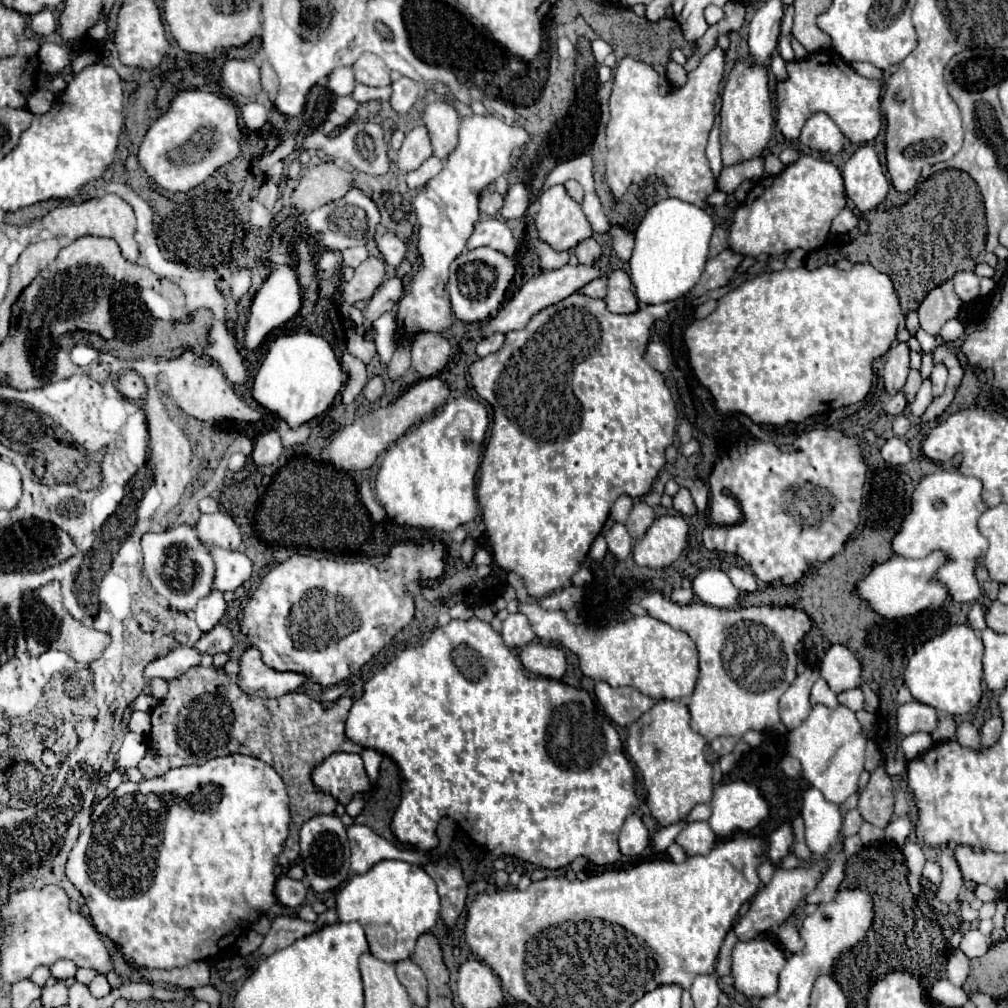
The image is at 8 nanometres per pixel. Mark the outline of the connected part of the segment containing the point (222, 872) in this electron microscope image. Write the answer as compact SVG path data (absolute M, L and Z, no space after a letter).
M244 754L214 758L202 766L180 766L180 768L168 770L160 778L150 778L140 782L130 782L130 780L122 782L114 792L110 792L94 808L90 826L80 832L80 838L68 856L66 876L84 896L86 906L90 908L92 922L100 934L114 940L120 946L120 950L126 956L130 956L138 966L172 970L178 966L186 966L194 960L216 958L222 950L222 942L228 936L234 934L234 940L240 938L246 932L246 926L250 928L262 914L268 914L268 910L276 904L274 866L278 864L278 856L284 850L284 844L288 838L288 826L290 826L290 806L288 806L286 786L272 766Z

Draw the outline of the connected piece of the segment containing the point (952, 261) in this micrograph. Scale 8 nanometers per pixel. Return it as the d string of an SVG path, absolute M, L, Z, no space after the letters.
M954 168L936 172L930 178L922 180L920 186L916 188L916 194L902 206L888 208L888 210L874 208L868 212L860 212L860 210L854 212L868 220L868 232L860 234L848 244L840 244L838 254L850 260L852 264L870 262L876 270L890 274L904 314L918 308L918 306L910 306L910 300L920 304L922 298L926 298L926 294L934 286L940 286L942 282L950 280L958 270L974 270L976 256L982 252L982 242L986 242L986 216L984 216L982 194L970 174Z

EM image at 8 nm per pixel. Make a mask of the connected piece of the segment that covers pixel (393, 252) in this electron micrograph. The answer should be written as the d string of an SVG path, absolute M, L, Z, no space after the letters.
M384 230L384 232L376 234L376 244L378 244L378 248L380 248L386 264L390 264L394 268L400 266L400 262L406 256L406 244L396 234Z

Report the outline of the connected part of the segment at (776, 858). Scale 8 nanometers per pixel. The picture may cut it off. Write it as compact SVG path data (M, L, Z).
M782 824L772 836L770 836L770 850L768 850L768 858L772 864L780 864L780 860L790 852L792 846L792 828L790 824Z

